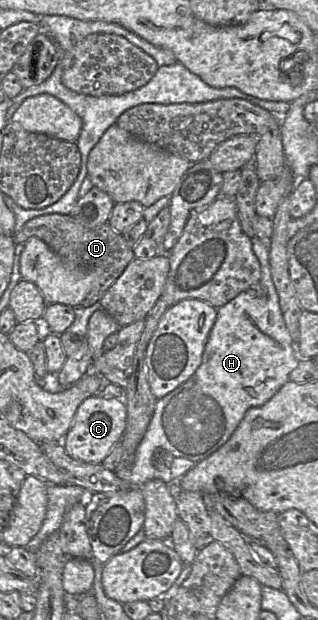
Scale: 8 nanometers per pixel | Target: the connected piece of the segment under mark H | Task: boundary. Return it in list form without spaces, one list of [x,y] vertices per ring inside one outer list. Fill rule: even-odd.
[[[258,237],[251,239],[252,250],[261,268],[256,285],[267,293],[267,299],[256,297],[254,287],[239,293],[234,299],[217,308],[216,321],[207,338],[201,364],[195,373],[182,385],[156,401],[153,417],[138,446],[132,465],[122,462],[115,469],[115,475],[136,488],[151,480],[161,480],[162,471],[152,465],[152,456],[157,448],[168,450],[174,458],[184,458],[197,463],[219,449],[236,430],[246,412],[269,401],[279,389],[290,380],[290,373],[298,366],[300,358],[295,343],[285,325],[279,305],[279,296],[274,286],[269,263],[269,244]]]

